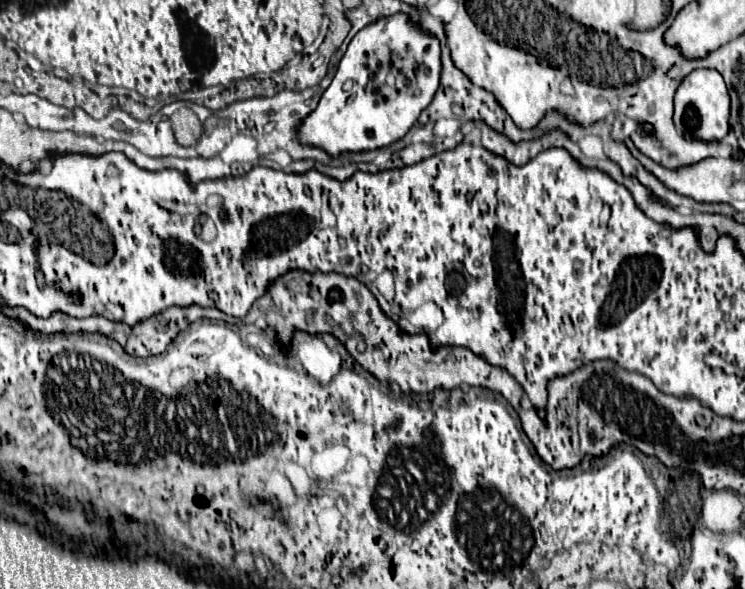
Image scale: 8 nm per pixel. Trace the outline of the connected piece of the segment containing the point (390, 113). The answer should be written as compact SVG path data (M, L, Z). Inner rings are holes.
M403 14L379 18L375 24L369 24L357 32L357 36L351 40L331 86L319 100L317 110L309 114L299 126L299 142L319 146L331 156L339 156L341 152L363 152L389 146L401 140L411 130L411 126L417 124L419 114L431 104L435 92L439 90L439 72L441 44L437 36L425 32L421 24Z

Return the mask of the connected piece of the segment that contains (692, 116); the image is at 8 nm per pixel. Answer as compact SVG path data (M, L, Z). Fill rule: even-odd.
M693 70L689 76L683 78L675 92L675 126L679 134L689 134L697 140L719 140L729 132L729 94L723 82L723 76L717 70Z

